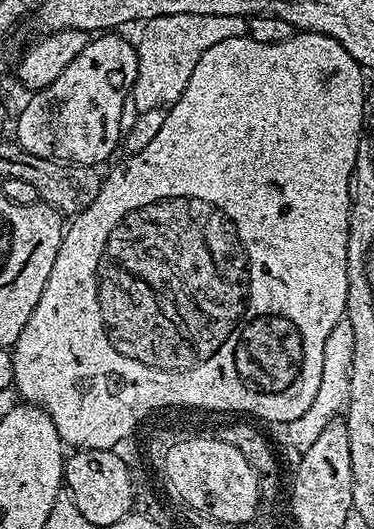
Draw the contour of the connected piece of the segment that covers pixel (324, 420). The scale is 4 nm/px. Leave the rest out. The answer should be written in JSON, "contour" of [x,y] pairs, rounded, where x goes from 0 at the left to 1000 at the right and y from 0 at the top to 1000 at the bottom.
{"contour":[[[917,599],[898,622],[877,629],[877,645],[866,645],[866,705],[856,705],[856,735],[845,735],[845,758],[834,758],[834,766],[824,766],[818,779],[791,788],[791,796],[762,802],[765,830],[789,845],[789,854],[813,854],[842,839],[856,819],[866,819],[866,811],[877,811],[877,803],[896,798],[933,767],[941,667],[949,662],[952,635],[941,629],[941,614]]]}

